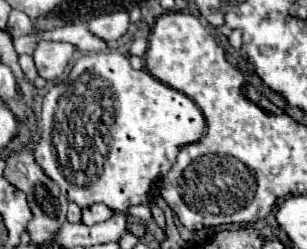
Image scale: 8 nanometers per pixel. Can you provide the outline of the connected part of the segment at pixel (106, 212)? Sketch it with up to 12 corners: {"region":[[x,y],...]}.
{"region":[[105,204],[83,210],[83,224],[93,226],[111,218],[113,210]]}

